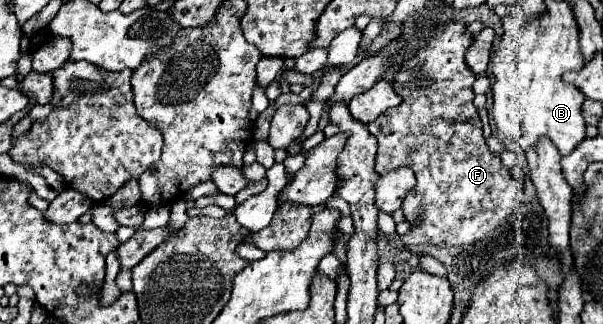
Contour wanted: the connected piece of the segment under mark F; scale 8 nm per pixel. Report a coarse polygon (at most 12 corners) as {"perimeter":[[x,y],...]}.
{"perimeter":[[472,36],[402,60],[368,130],[410,166],[404,244],[468,246],[520,204],[474,108]]}

